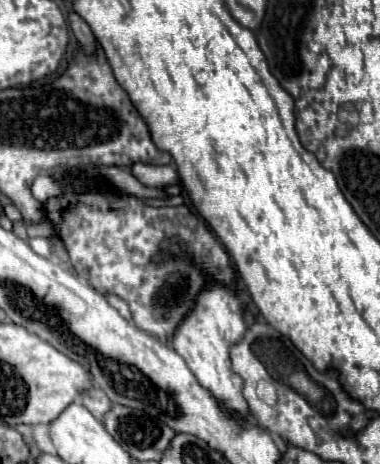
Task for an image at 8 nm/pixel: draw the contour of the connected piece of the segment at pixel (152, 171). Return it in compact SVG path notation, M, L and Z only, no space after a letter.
M135 164L133 166L133 176L143 182L145 186L155 186L155 188L165 188L173 186L179 182L179 174L175 166L147 166L147 164Z

